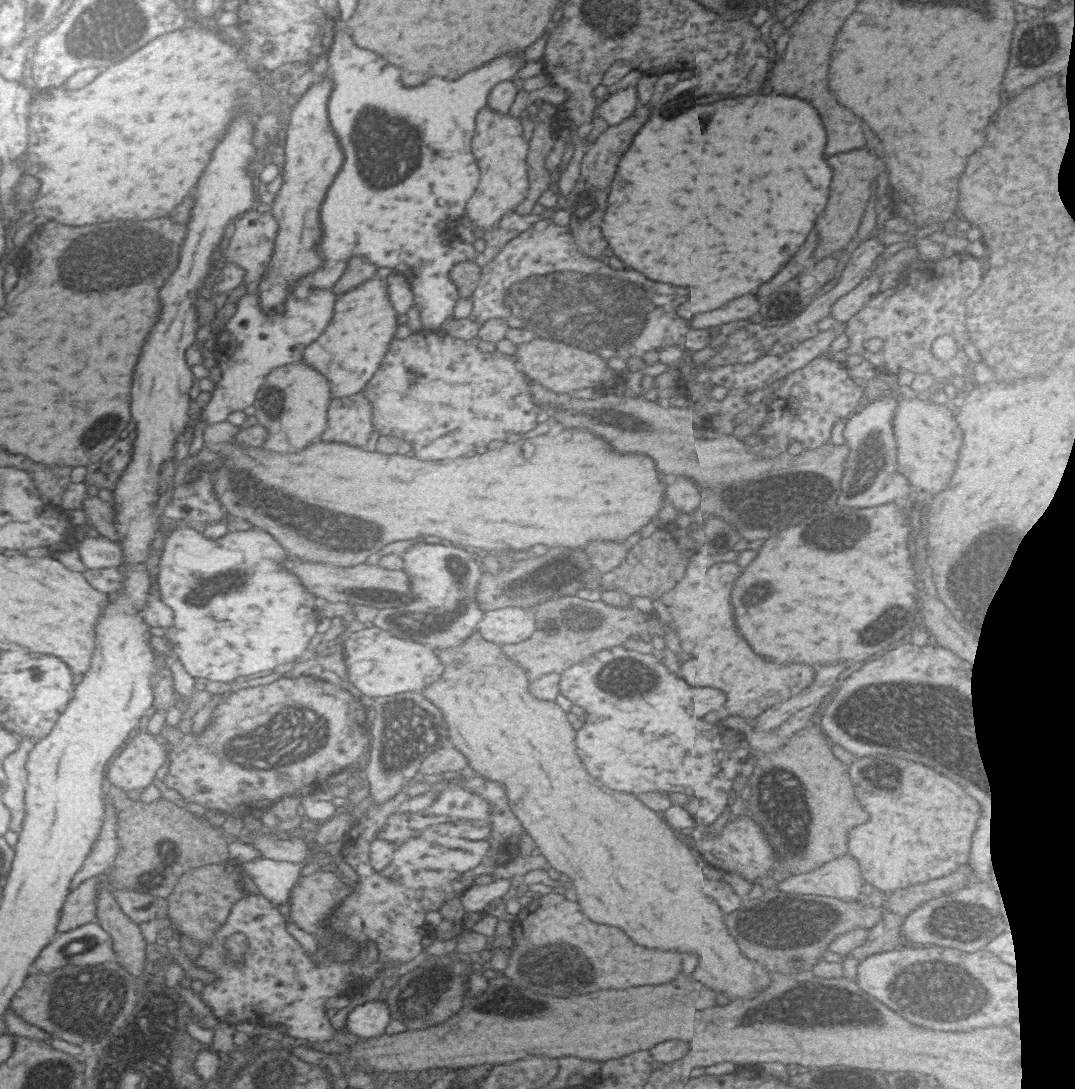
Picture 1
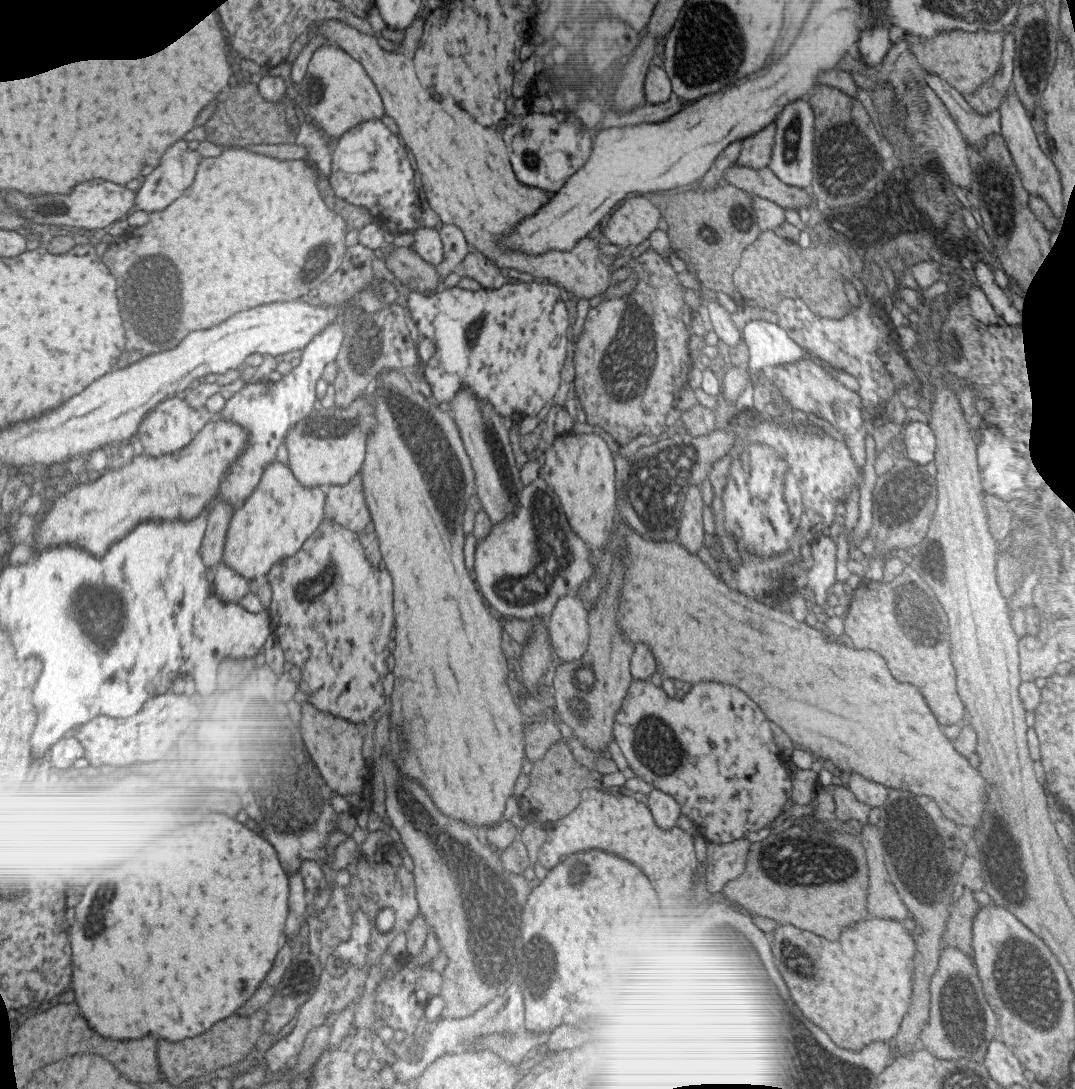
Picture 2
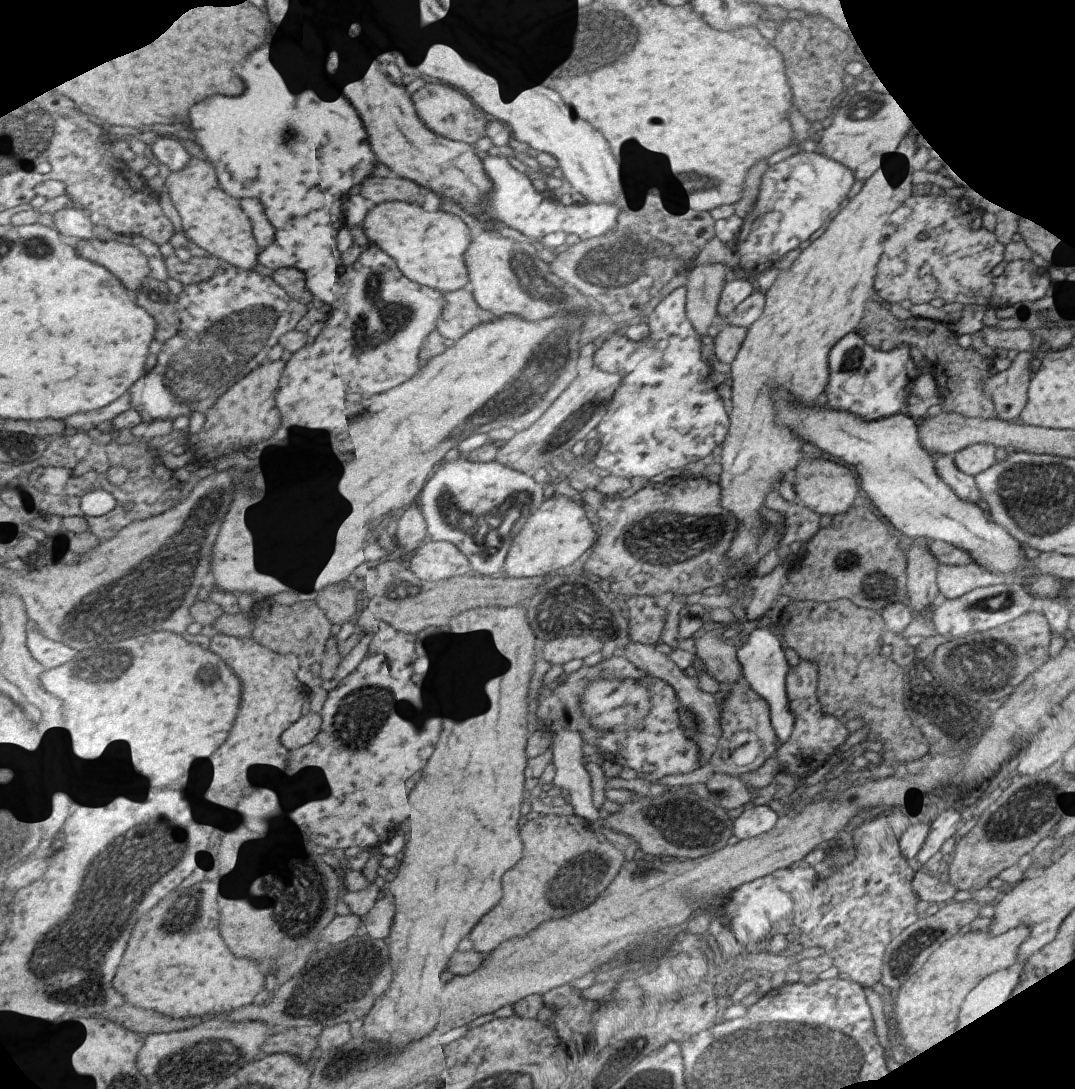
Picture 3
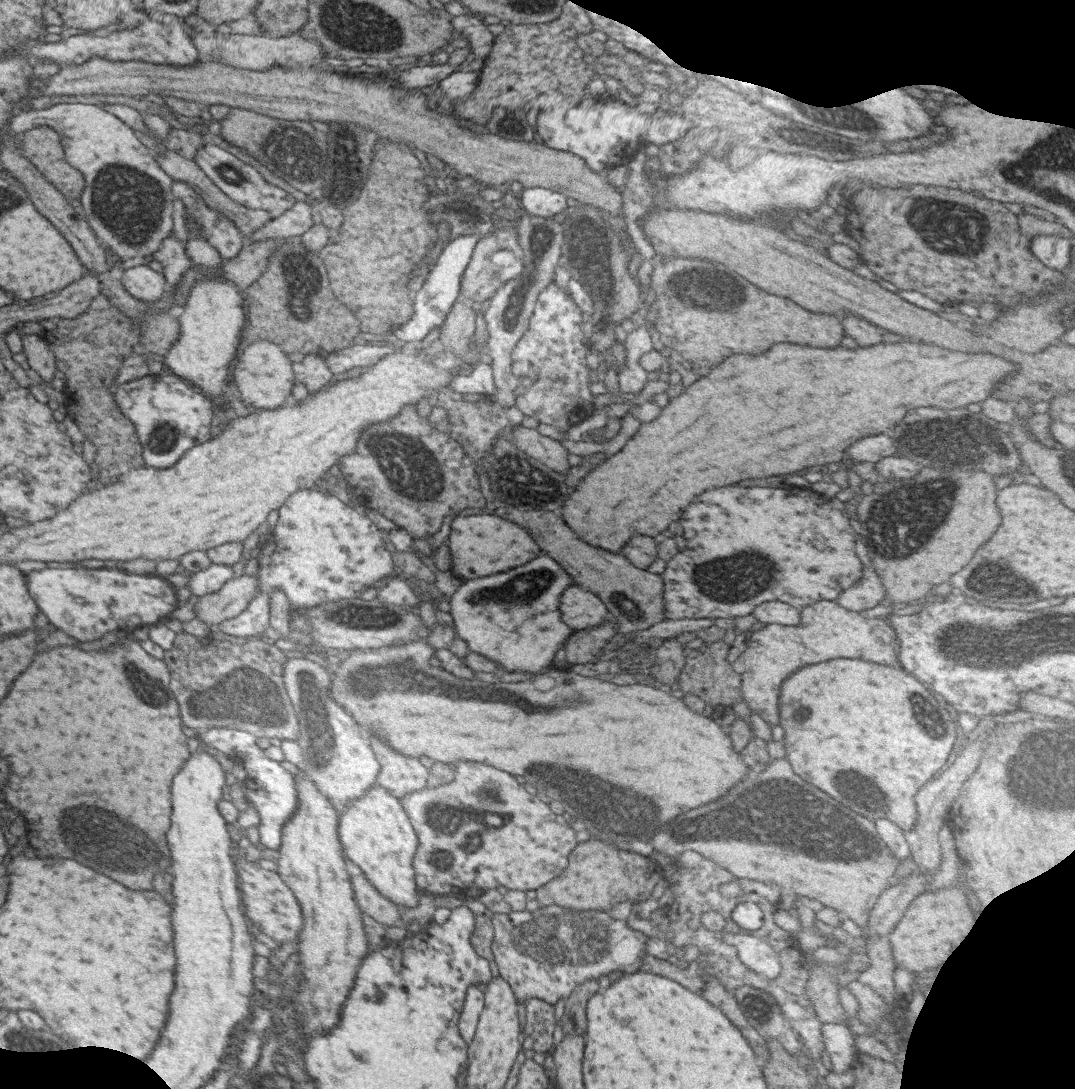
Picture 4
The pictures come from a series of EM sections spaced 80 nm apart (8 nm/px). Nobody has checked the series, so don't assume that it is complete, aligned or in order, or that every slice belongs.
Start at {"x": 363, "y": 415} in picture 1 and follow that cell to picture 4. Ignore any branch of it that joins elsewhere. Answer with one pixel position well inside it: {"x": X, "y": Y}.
{"x": 400, "y": 773}

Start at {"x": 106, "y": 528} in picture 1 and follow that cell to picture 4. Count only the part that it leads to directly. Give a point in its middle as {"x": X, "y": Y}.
{"x": 230, "y": 601}

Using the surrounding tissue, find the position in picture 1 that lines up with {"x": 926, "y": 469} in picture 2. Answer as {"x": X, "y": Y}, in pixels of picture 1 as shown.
{"x": 398, "y": 1018}

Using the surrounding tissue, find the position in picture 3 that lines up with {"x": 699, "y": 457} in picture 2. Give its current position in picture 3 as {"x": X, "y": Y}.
{"x": 614, "y": 636}

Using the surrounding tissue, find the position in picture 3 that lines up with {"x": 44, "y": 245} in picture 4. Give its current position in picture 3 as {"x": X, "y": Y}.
{"x": 1073, "y": 411}

